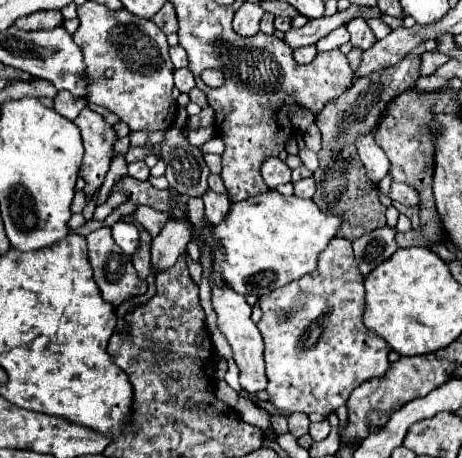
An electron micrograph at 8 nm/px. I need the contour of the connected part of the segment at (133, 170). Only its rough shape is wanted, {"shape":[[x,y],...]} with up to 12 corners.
{"shape":[[144,162],[128,164],[128,176],[144,182],[150,168]]}

